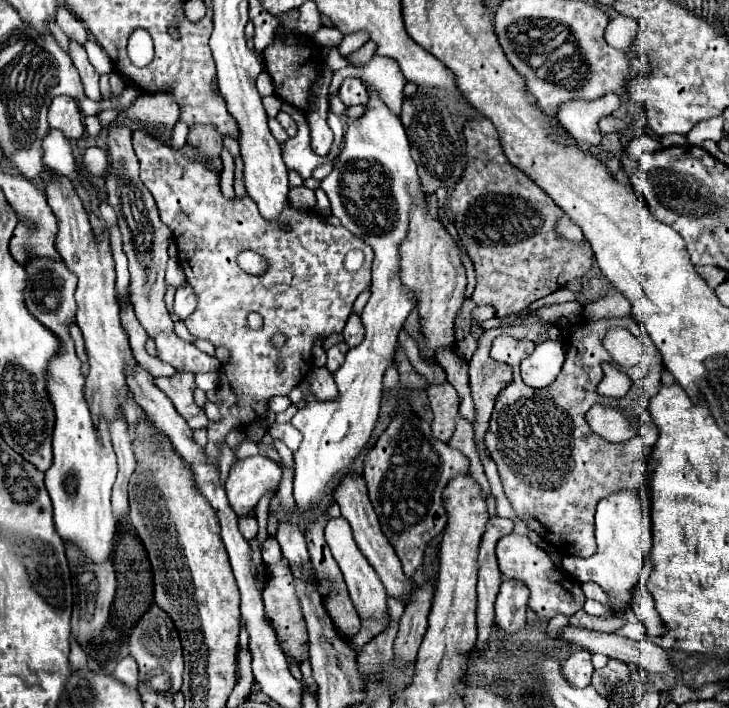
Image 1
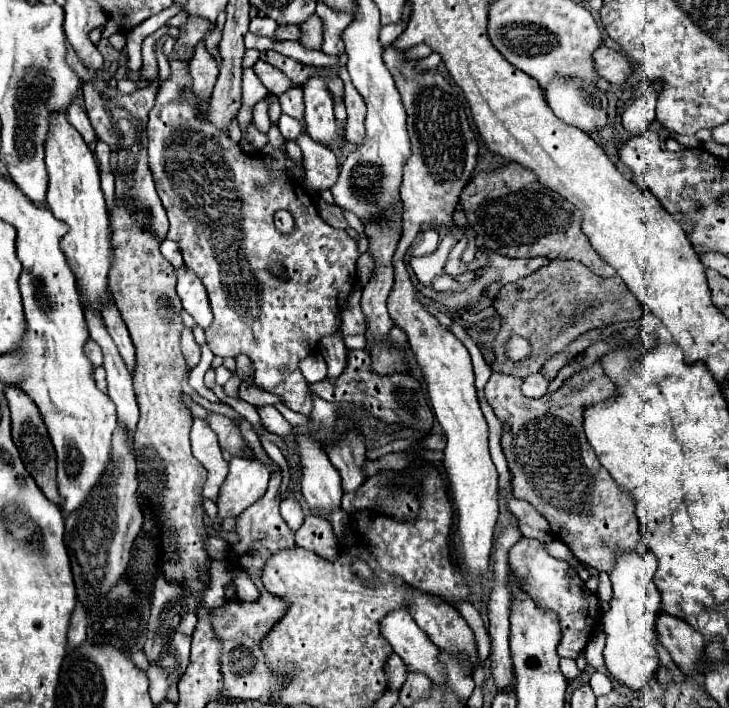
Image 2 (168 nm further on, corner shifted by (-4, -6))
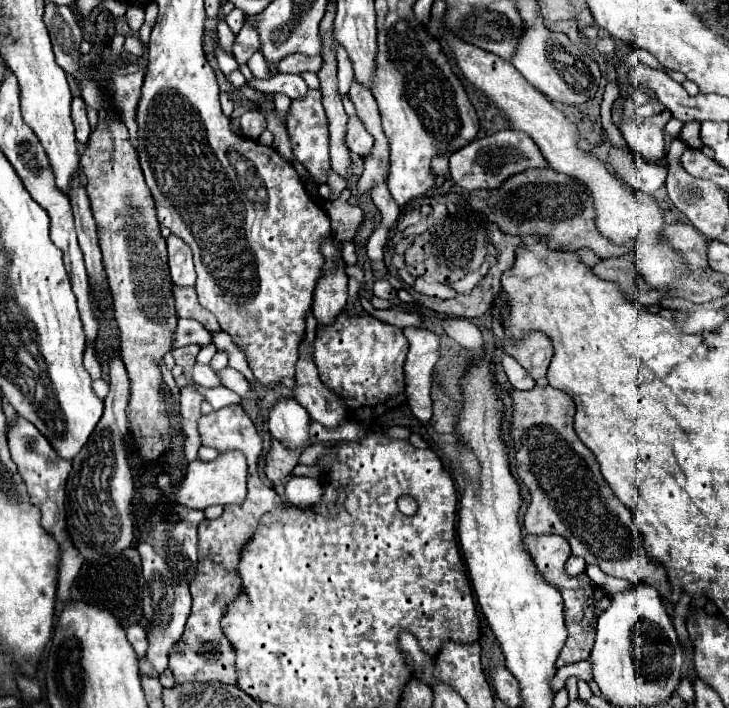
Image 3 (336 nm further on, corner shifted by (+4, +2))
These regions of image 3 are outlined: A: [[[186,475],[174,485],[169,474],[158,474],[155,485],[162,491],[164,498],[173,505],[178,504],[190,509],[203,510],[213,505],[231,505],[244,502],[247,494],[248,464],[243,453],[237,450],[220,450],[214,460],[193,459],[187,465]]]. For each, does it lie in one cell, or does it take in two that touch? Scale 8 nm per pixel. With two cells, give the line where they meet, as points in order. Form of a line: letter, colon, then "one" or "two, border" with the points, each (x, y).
A: one

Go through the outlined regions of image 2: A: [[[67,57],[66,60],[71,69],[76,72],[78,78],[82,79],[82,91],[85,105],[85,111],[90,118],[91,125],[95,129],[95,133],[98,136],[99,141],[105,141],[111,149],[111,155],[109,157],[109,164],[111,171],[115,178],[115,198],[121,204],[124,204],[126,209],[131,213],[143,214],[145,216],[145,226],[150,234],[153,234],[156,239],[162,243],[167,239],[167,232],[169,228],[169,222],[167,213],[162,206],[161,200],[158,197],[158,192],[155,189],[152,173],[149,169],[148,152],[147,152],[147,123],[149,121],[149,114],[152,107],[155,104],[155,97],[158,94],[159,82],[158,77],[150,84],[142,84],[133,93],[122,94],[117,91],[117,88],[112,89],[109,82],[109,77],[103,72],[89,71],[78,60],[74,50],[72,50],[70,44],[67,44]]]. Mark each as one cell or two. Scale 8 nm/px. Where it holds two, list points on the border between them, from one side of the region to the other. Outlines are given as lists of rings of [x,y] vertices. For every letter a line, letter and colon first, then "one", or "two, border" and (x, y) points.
A: one

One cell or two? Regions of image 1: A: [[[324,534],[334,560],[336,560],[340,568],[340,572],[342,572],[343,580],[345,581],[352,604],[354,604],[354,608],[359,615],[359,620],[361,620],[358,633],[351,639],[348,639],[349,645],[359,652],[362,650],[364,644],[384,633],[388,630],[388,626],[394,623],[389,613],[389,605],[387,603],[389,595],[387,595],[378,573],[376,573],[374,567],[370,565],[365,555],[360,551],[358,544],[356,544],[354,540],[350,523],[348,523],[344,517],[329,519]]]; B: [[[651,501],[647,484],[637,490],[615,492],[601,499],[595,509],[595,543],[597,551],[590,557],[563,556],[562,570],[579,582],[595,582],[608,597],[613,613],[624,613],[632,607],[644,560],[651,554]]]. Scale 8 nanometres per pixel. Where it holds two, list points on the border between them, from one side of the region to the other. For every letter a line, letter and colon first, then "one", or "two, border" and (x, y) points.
A: one
B: one

